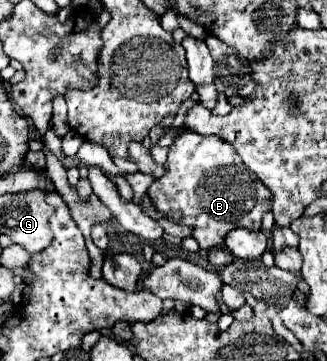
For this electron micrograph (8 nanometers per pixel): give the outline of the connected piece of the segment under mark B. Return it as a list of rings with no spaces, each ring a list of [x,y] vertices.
[[[183,131],[175,143],[169,147],[169,157],[165,163],[165,175],[155,179],[155,183],[149,187],[151,201],[159,211],[181,211],[185,225],[195,227],[193,237],[199,241],[201,249],[213,249],[223,243],[225,235],[231,229],[245,227],[251,231],[261,229],[261,217],[263,213],[271,211],[273,205],[273,193],[259,181],[243,181],[243,163],[239,155],[235,153],[233,145],[223,141],[221,137],[203,137],[195,131]]]

